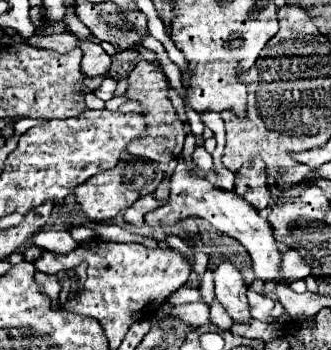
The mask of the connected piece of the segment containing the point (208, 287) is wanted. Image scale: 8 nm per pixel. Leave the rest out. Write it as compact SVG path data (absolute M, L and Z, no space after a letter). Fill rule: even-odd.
M208 267L205 274L202 277L202 283L199 288L203 302L211 306L215 300L214 293L214 281L213 281L213 270L211 267Z

